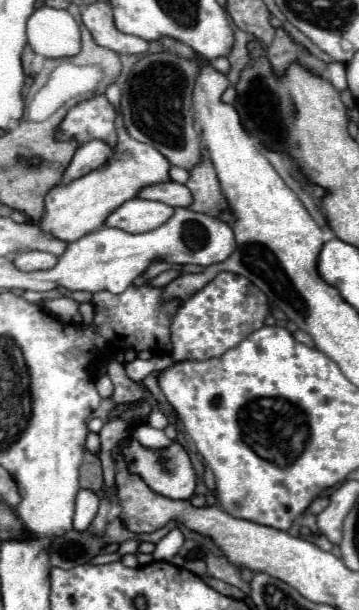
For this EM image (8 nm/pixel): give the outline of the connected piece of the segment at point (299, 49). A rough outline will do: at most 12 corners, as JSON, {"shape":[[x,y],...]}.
{"shape":[[276,29],[272,45],[266,47],[276,73],[292,61],[322,73],[326,63],[310,55],[302,45]]}

